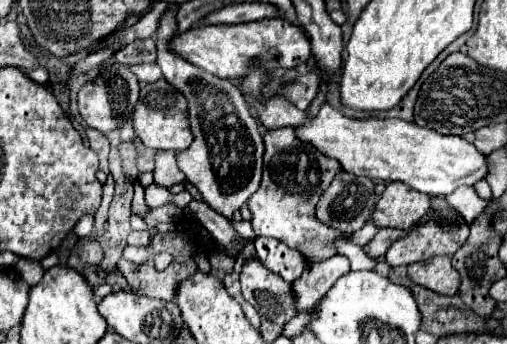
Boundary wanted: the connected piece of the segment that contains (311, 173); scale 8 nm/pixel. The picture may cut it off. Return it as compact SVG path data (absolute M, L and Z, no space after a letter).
M292 126L268 130L264 134L264 174L260 188L248 200L252 212L252 226L258 236L272 236L290 248L300 250L308 260L324 260L334 256L332 240L344 236L330 226L316 224L314 210L320 194L328 188L334 174L340 170L340 162L320 154L312 144L300 142Z

